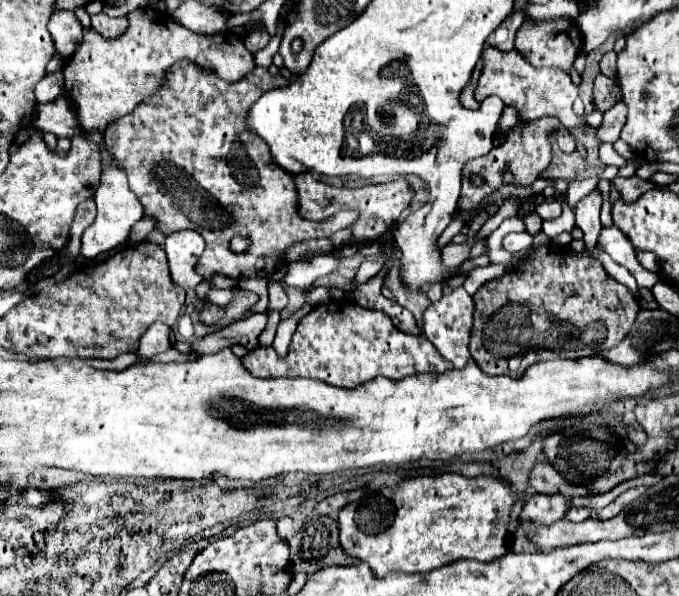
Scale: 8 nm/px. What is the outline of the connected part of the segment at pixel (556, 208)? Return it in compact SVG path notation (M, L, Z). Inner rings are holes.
M550 199L550 201L544 201L536 207L536 213L542 217L542 219L556 219L560 217L562 213L562 201L560 199Z

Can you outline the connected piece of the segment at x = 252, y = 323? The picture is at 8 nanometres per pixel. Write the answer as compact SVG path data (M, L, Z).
M256 313L240 323L232 323L216 333L210 333L204 339L196 339L194 351L206 355L206 353L218 353L232 345L242 345L248 351L252 351L254 347L258 347L258 335L264 331L264 327L266 327L266 313Z

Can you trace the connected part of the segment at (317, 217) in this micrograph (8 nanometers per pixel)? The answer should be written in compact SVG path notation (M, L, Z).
M306 173L306 175L294 175L294 185L298 191L298 211L306 221L326 221L332 215L336 215L338 211L356 211L358 219L350 227L336 231L330 237L306 239L306 241L300 241L300 243L288 247L282 255L286 263L296 261L306 251L330 253L334 247L340 247L344 243L368 243L368 241L378 241L378 239L382 241L382 237L396 227L400 213L410 205L410 197L412 197L408 191L408 183L404 179L398 179L394 183L368 185L368 187L360 187L360 189L336 189L336 187L320 183L318 179L312 177L312 173Z

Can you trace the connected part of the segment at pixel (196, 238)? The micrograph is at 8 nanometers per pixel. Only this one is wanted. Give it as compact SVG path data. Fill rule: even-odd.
M176 231L166 237L166 255L172 279L184 287L194 289L204 279L194 271L194 263L204 251L204 239L196 231Z

